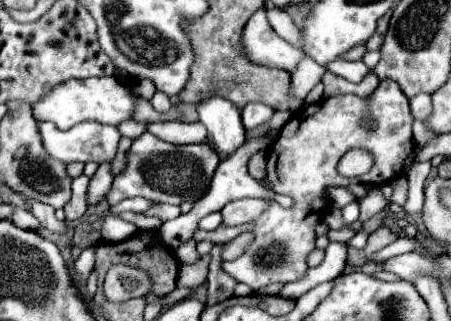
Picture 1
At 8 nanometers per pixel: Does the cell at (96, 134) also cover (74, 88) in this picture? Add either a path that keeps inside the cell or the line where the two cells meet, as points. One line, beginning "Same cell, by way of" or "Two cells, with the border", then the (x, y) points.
Two cells, with the border (38, 122), (54, 123), (61, 131), (71, 130), (71, 127), (75, 127), (76, 124), (84, 122), (95, 122), (103, 125), (117, 126)

